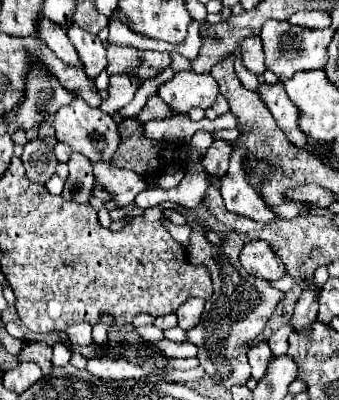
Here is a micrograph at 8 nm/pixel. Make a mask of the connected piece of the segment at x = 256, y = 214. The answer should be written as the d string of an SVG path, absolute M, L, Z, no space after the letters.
M232 156L228 172L220 178L220 194L224 198L224 206L234 214L242 214L256 222L270 224L270 220L276 220L276 214L266 208L258 192L254 192L254 188L246 182L238 162L240 160Z

